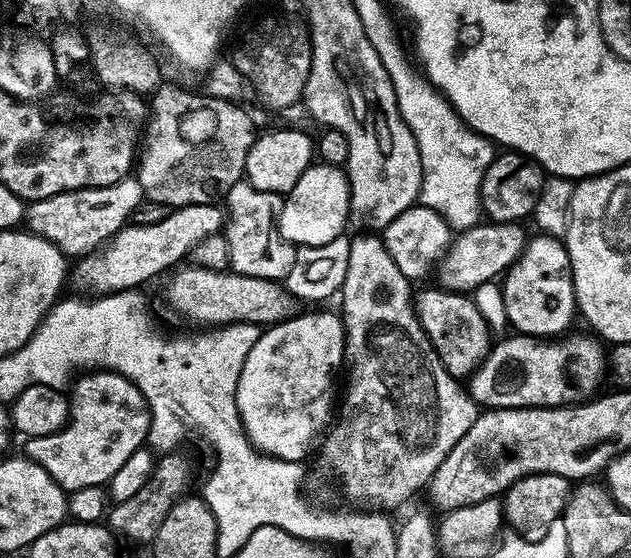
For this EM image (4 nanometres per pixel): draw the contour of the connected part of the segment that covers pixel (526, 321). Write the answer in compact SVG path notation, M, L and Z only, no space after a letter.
M538 234L538 237L527 239L526 247L522 249L517 260L511 268L506 269L502 284L502 308L510 319L515 333L523 336L536 336L539 338L557 338L567 331L566 328L576 320L576 305L574 302L574 283L570 259L566 253L566 245L559 237Z

